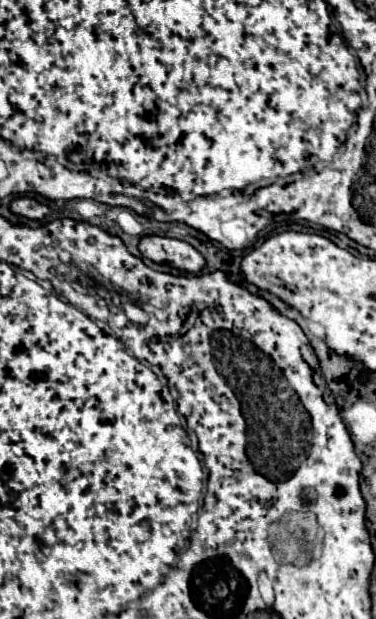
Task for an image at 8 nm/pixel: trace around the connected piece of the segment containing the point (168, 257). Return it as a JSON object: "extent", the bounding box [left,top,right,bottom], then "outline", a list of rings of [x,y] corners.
{"extent":[138,235,206,273],"outline":[[[156,235],[142,237],[138,249],[146,259],[158,265],[168,263],[178,271],[186,271],[186,273],[200,273],[206,265],[204,257],[190,243],[170,237],[156,237]]]}

